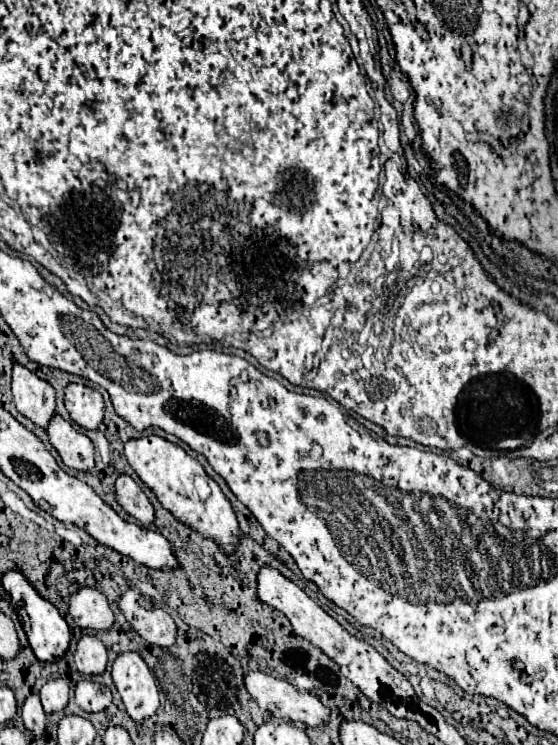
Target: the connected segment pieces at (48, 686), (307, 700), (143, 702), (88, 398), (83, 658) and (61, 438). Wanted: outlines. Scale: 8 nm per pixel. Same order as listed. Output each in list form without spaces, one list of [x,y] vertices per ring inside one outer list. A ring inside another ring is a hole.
[[[62,677],[50,679],[48,683],[44,683],[44,687],[40,689],[40,699],[42,699],[44,711],[46,713],[62,711],[68,703],[68,693],[70,693],[70,685]]]
[[[250,671],[244,677],[244,685],[246,685],[248,693],[254,697],[254,701],[278,719],[290,719],[290,721],[306,723],[308,727],[320,727],[320,725],[326,723],[326,719],[330,715],[330,709],[324,707],[316,695],[312,695],[308,691],[298,691],[288,681],[284,681],[280,677],[272,677],[264,671]]]
[[[136,651],[118,653],[112,665],[112,679],[134,721],[142,721],[158,711],[156,677]]]
[[[70,383],[66,387],[64,405],[78,427],[98,429],[104,419],[102,395],[84,383]]]
[[[82,635],[76,653],[74,663],[80,673],[84,675],[98,675],[106,669],[106,647],[96,635]]]
[[[54,415],[50,419],[50,425],[46,429],[50,445],[58,451],[64,465],[88,473],[94,469],[94,445],[84,435],[78,433],[68,421],[64,421],[60,415]]]

